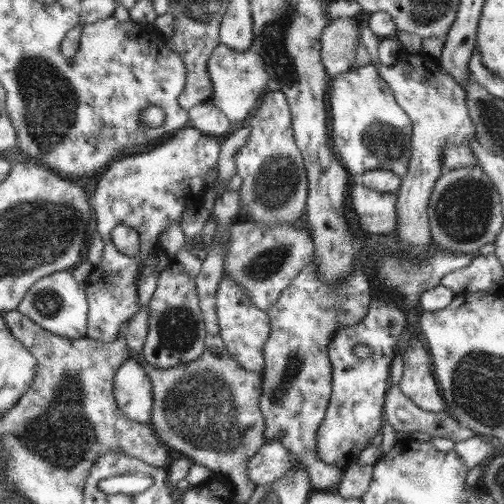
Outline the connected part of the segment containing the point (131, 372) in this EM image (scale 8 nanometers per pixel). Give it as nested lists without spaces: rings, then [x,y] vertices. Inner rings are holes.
[[[129,358],[114,375],[114,398],[121,412],[130,420],[146,425],[152,415],[152,381],[145,368]]]

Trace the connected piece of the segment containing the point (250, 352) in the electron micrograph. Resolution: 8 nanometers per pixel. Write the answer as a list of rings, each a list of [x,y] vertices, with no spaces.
[[[226,276],[221,279],[221,284],[216,292],[217,321],[220,334],[226,350],[244,368],[254,374],[262,375],[264,370],[264,344],[270,336],[270,319],[264,310],[256,308],[246,292],[233,284]]]

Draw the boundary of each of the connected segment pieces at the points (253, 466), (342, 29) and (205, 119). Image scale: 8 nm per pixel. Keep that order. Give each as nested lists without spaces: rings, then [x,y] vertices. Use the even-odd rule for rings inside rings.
[[[267,442],[248,462],[248,479],[257,485],[282,480],[298,462],[282,443]]]
[[[358,18],[332,19],[320,36],[320,57],[330,77],[352,71],[356,48],[360,42]]]
[[[213,102],[193,106],[187,111],[186,127],[198,129],[208,137],[221,139],[230,130],[230,119]]]

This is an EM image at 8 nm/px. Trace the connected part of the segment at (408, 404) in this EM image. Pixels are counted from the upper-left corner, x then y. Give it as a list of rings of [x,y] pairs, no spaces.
[[[399,383],[391,384],[390,388],[386,391],[383,415],[396,432],[410,432],[413,436],[426,438],[436,450],[442,452],[453,451],[456,442],[466,440],[475,435],[473,430],[466,428],[466,425],[460,425],[460,422],[451,417],[448,412],[427,412],[427,410],[416,406],[416,404],[402,392]]]

